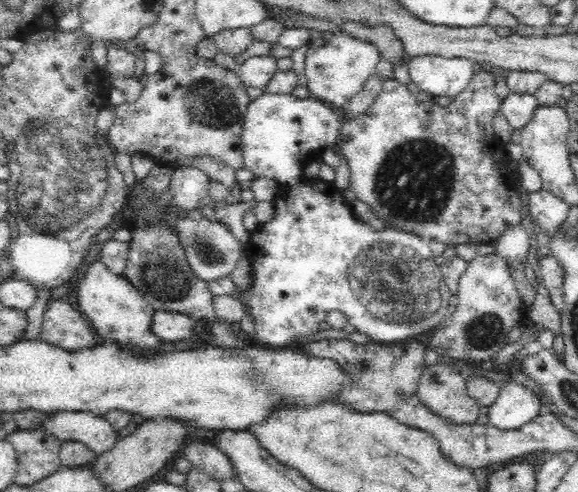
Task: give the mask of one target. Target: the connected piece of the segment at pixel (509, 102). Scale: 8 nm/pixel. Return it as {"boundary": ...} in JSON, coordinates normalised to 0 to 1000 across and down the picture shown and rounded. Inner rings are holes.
{"boundary":[[[881,189],[867,203],[863,228],[877,244],[877,254],[891,262],[905,262],[931,222],[929,205],[919,193]]]}

